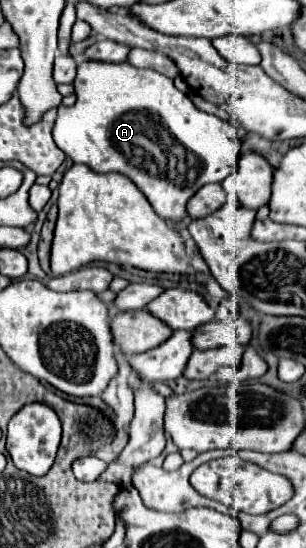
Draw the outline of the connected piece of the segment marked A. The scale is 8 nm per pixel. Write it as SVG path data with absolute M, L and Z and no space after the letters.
M83 61L79 67L77 67L77 77L75 77L75 95L77 95L77 101L75 105L71 107L65 107L61 105L59 107L59 113L57 113L57 121L55 121L55 127L53 127L53 139L57 143L59 149L63 149L67 153L67 157L73 159L73 163L83 163L87 167L91 167L95 173L121 173L121 175L127 175L137 187L139 191L147 197L147 201L151 203L151 207L155 209L157 215L161 215L165 221L181 221L181 219L187 219L187 213L185 213L185 203L191 195L195 195L195 191L199 191L203 185L207 183L219 183L223 179L227 179L231 175L231 171L235 169L235 163L237 163L237 157L241 153L241 137L237 133L237 127L235 123L227 123L215 115L209 115L209 113L203 113L199 111L193 101L175 89L173 85L173 79L165 77L163 73L157 73L153 69L137 69L137 67L131 67L129 63L99 63L99 61Z

